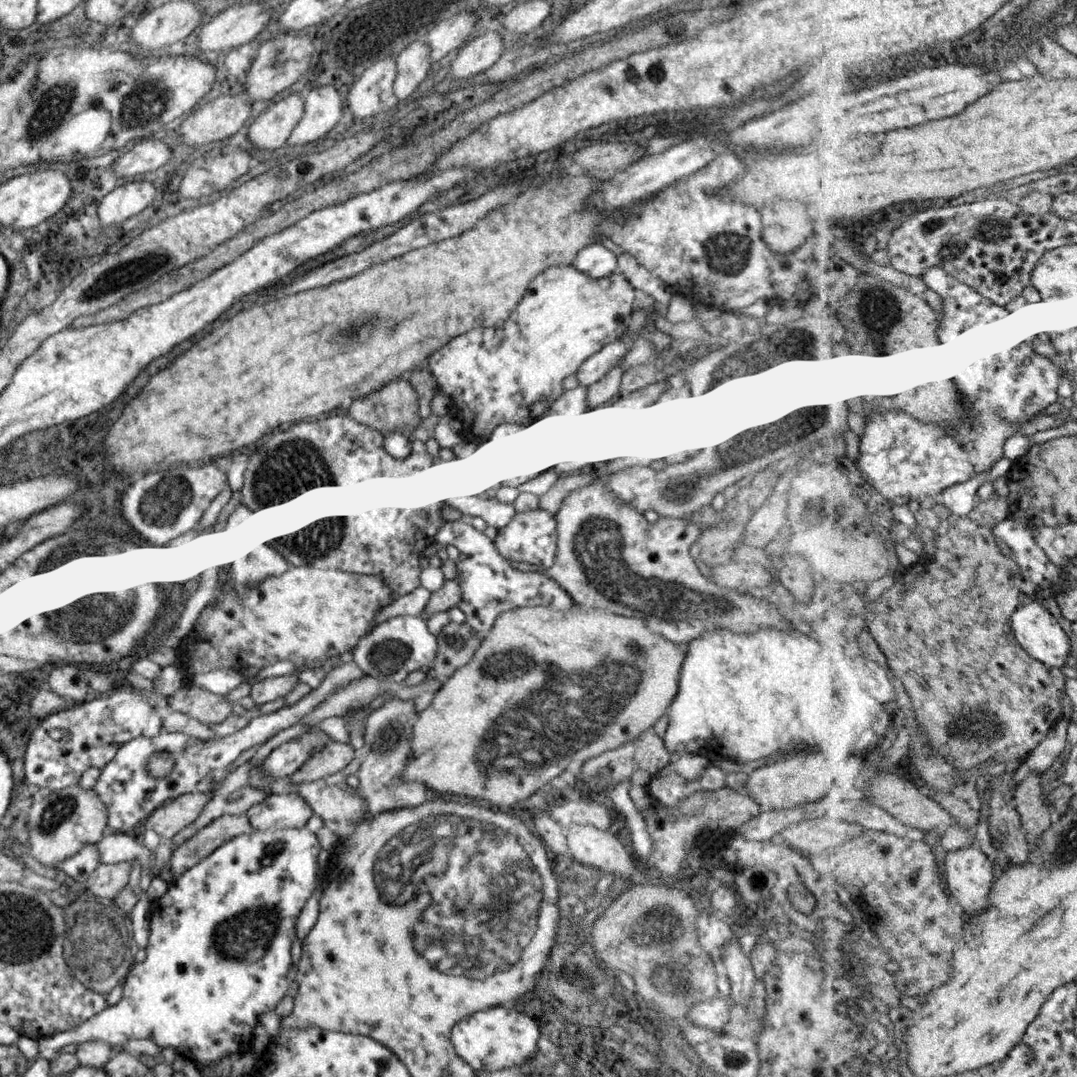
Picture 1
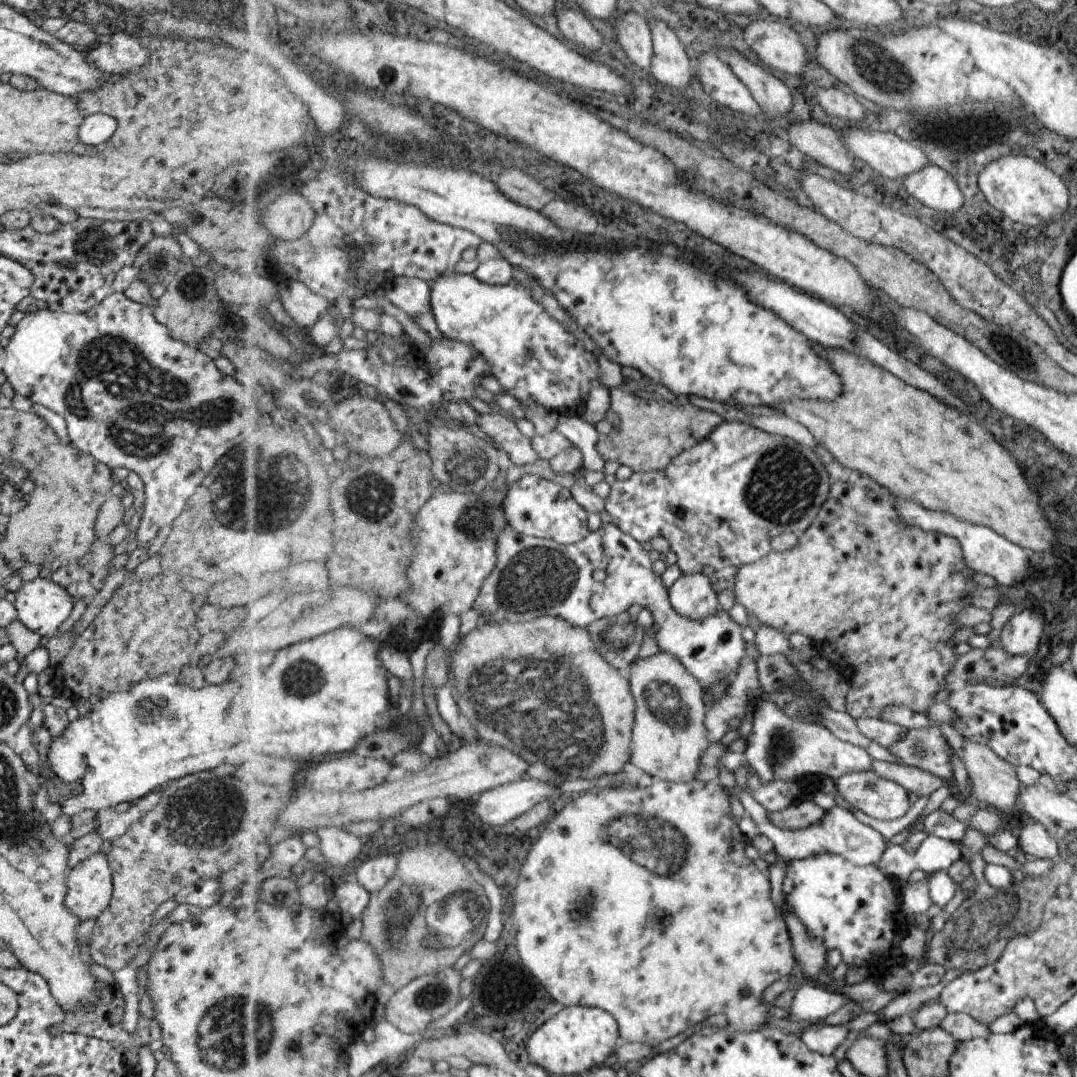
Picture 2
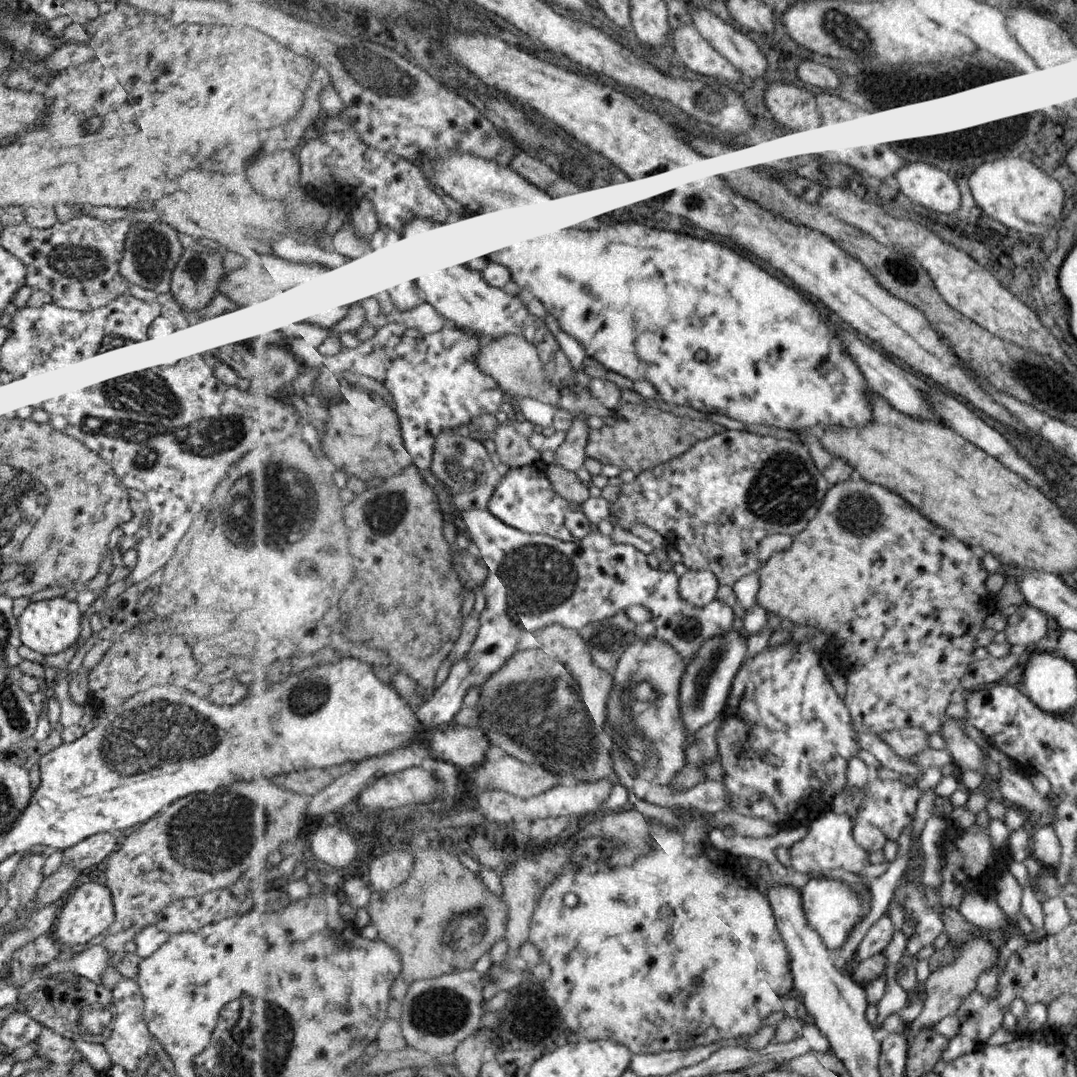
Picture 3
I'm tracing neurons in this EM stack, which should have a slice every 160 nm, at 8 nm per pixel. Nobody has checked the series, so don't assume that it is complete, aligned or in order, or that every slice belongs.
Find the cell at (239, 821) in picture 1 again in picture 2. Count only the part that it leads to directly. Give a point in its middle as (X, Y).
(807, 814)

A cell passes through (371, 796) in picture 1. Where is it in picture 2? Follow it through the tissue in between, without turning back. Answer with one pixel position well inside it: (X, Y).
(670, 736)

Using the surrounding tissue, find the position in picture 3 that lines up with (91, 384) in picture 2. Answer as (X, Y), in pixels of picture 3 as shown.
(100, 403)

